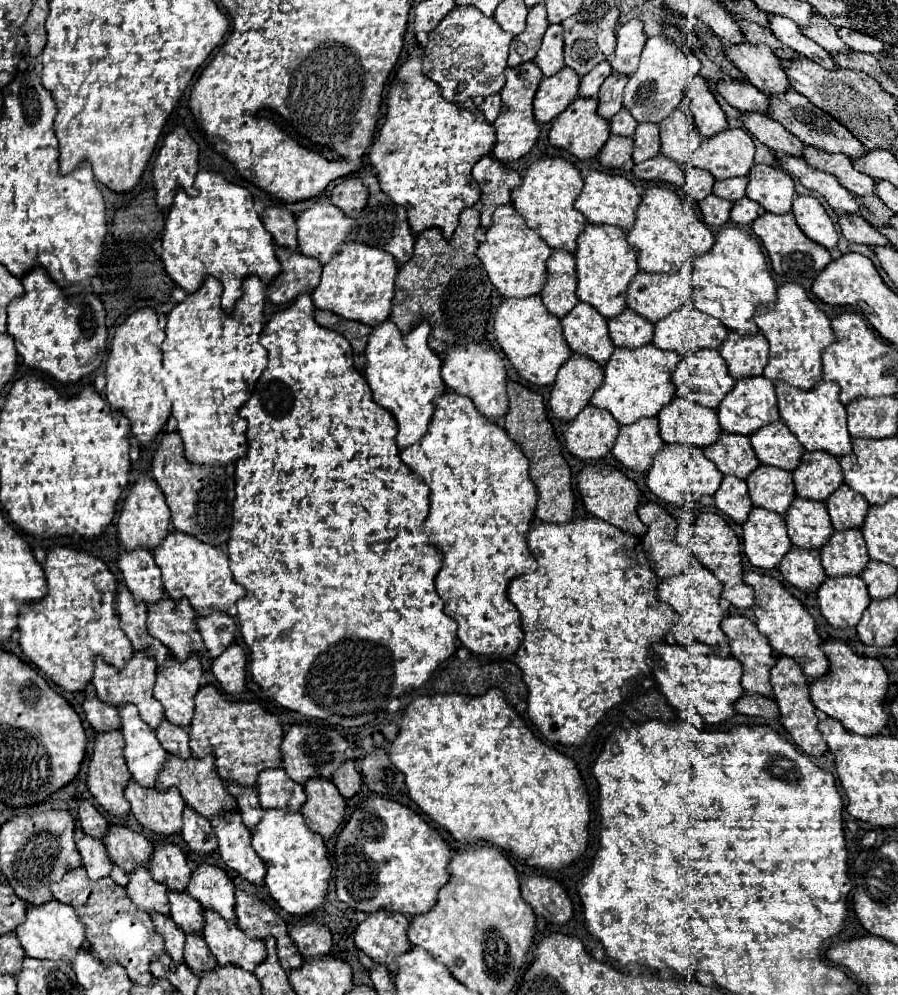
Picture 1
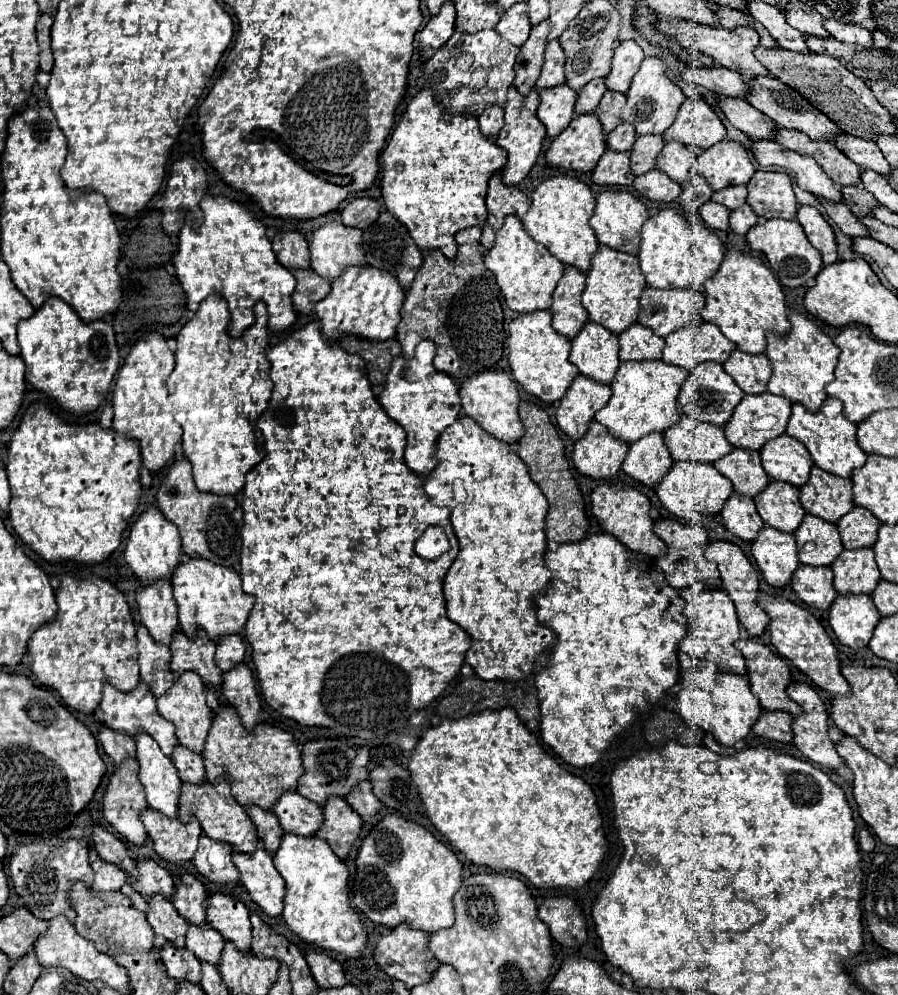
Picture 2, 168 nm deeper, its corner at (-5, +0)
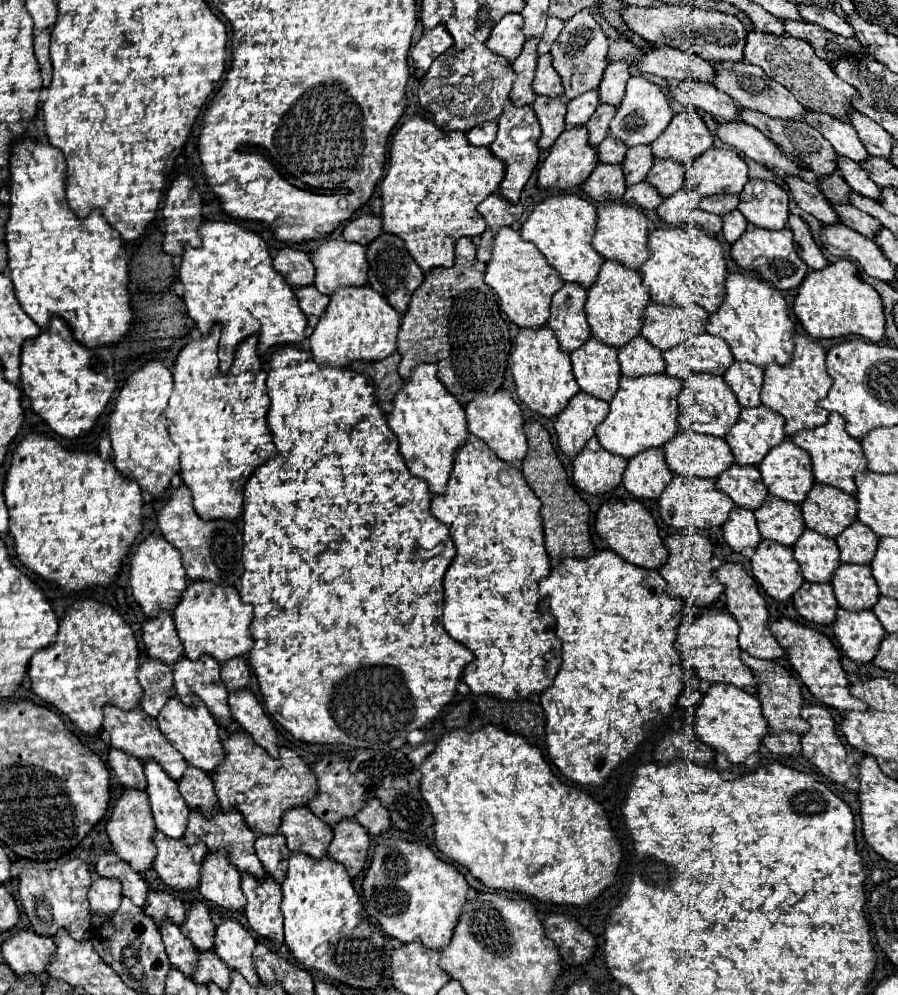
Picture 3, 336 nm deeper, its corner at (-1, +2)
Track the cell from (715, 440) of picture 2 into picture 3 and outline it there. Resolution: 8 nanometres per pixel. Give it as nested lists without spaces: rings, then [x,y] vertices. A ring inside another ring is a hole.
[[[680,430],[674,440],[664,446],[666,464],[674,474],[690,478],[716,480],[734,464],[730,446],[724,438],[710,438],[706,434],[686,434]]]

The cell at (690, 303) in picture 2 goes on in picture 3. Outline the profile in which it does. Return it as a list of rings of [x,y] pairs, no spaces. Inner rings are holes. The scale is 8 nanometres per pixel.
[[[650,302],[646,306],[642,336],[652,346],[666,352],[696,334],[704,334],[706,320],[708,312],[700,306],[658,306]]]

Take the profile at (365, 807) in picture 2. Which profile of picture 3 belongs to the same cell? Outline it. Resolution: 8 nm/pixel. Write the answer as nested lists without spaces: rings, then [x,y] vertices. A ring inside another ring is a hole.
[[[368,798],[364,810],[358,812],[356,822],[368,830],[370,836],[378,836],[390,828],[388,810],[380,804],[378,798]]]

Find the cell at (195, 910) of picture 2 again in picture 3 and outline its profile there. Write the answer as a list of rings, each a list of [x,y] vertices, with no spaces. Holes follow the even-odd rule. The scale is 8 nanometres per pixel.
[[[194,902],[186,914],[186,920],[182,924],[182,932],[186,934],[186,938],[190,938],[190,942],[194,944],[196,950],[212,950],[214,948],[214,934],[216,934],[216,926],[210,918],[210,912],[206,908],[206,904],[202,902]]]

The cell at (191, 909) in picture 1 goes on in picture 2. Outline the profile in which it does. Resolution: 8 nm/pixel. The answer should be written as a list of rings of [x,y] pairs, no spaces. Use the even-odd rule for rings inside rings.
[[[188,924],[186,932],[186,948],[196,954],[198,960],[206,960],[218,964],[218,956],[224,948],[224,938],[210,924]]]

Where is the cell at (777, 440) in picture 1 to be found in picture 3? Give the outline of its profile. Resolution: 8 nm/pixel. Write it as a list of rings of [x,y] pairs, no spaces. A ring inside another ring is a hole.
[[[792,440],[770,450],[758,468],[768,492],[792,504],[802,504],[814,486],[810,456]]]

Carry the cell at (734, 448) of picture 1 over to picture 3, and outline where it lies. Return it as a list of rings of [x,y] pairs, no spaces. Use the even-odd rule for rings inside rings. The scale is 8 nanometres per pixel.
[[[734,464],[732,470],[726,470],[726,474],[716,480],[716,488],[728,494],[736,506],[748,510],[758,510],[758,506],[762,506],[768,496],[768,490],[756,466]]]

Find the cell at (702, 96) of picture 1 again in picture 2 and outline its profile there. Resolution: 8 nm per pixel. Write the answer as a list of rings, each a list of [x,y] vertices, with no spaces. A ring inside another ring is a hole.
[[[702,96],[686,98],[674,124],[664,132],[666,140],[680,140],[690,148],[710,148],[726,138],[726,128]]]

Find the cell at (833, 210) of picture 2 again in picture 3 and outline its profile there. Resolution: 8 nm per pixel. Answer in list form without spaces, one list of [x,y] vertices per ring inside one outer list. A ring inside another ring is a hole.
[[[788,176],[788,178],[784,178],[784,182],[788,184],[794,202],[804,212],[816,216],[822,224],[836,224],[838,222],[838,216],[834,216],[830,202],[824,198],[824,194],[818,190],[816,184],[808,184],[808,182],[800,180],[798,176]]]

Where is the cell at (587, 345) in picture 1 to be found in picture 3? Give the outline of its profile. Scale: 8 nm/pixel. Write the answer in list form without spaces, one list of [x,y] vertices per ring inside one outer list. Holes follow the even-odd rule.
[[[590,338],[580,350],[574,350],[570,358],[580,390],[610,402],[618,390],[618,382],[622,376],[618,350]]]

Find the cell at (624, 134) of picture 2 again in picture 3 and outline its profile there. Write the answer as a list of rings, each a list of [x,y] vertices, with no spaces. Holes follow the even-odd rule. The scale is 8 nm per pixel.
[[[608,136],[596,150],[598,150],[598,162],[604,162],[604,164],[622,164],[628,148],[622,146],[622,142],[618,142],[616,138]]]

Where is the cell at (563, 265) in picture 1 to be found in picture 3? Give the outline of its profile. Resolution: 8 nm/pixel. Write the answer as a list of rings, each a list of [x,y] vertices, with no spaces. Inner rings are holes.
[[[564,284],[552,298],[552,312],[548,326],[560,342],[564,352],[578,350],[592,334],[586,322],[586,290],[578,284]]]

